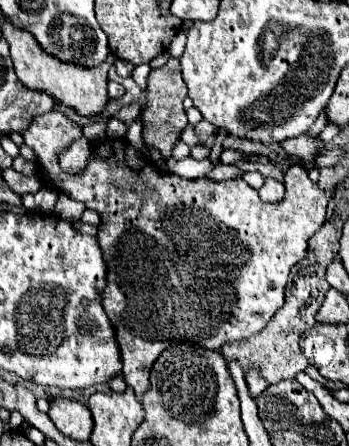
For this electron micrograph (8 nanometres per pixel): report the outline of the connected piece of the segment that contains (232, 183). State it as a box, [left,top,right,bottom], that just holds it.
[23,112,333,396]

